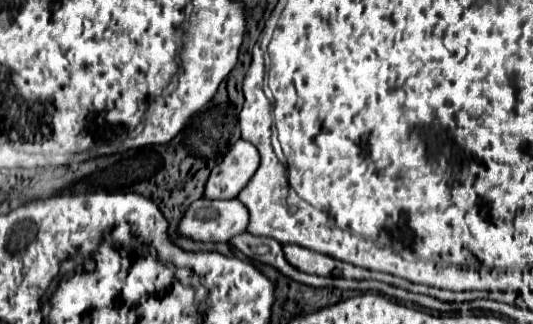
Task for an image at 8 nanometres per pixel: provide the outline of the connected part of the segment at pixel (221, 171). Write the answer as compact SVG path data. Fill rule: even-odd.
M240 139L226 153L222 163L218 163L214 171L210 171L210 179L206 181L206 187L204 187L204 197L206 199L236 197L246 187L250 177L256 173L258 165L260 165L260 155L256 147Z

